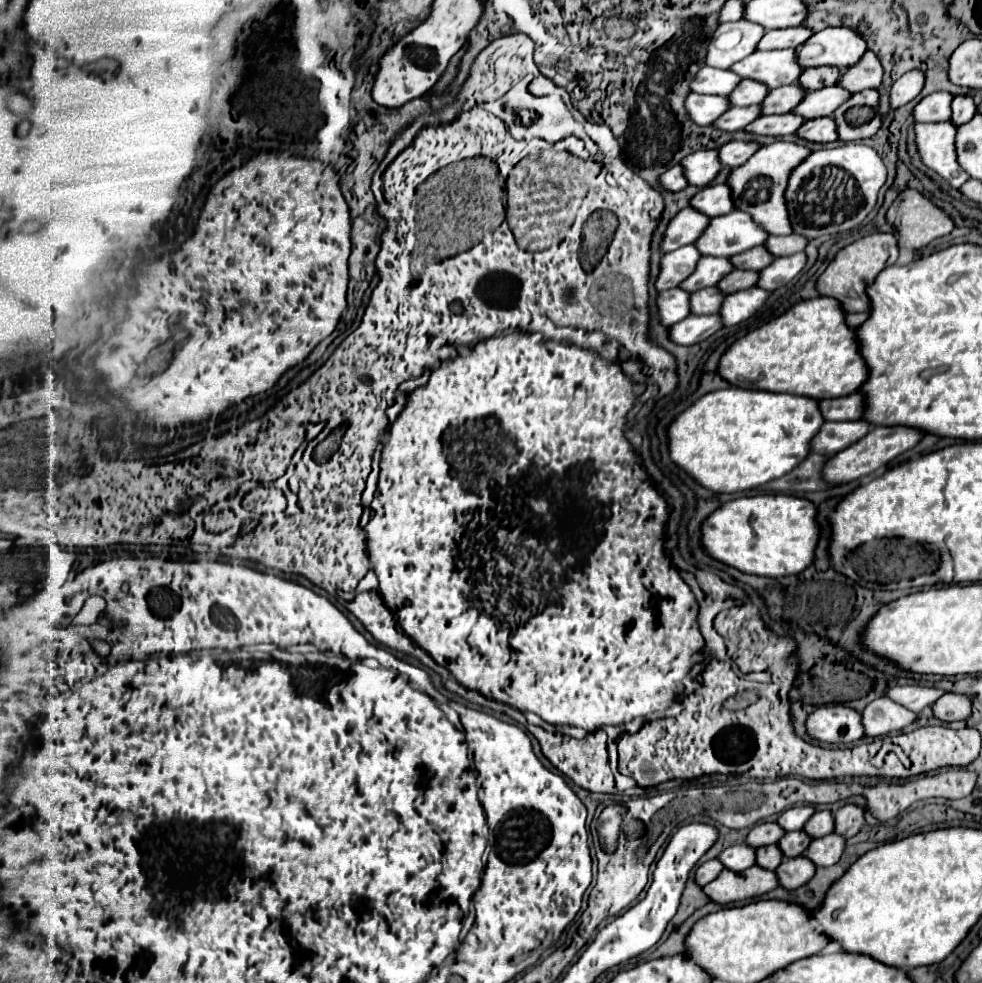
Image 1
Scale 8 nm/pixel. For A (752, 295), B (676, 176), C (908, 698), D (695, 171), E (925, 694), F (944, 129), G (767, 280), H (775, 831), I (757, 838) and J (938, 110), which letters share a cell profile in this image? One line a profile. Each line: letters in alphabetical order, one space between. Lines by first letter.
A
B
C E
D
F
G
H I
J

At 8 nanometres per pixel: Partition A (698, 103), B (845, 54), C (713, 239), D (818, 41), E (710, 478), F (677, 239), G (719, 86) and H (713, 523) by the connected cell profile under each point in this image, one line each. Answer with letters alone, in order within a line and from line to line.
A
B D
C
E
F
G
H

